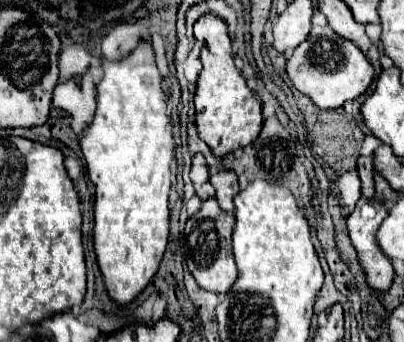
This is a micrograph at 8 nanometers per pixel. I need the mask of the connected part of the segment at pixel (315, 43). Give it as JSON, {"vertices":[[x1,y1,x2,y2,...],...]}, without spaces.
{"vertices":[[313,26,307,40,287,58,285,74,297,92,309,96,319,108,329,110,361,96,373,80,373,66,353,42,337,36,329,26]]}

